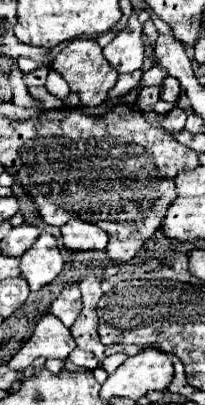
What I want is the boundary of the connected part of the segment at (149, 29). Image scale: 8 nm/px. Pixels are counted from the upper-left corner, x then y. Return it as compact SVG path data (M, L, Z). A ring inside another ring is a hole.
M149 20L147 24L143 24L143 34L147 36L147 44L149 44L149 58L153 60L153 44L157 42L157 36L159 36L159 32L157 32L157 28L155 28L155 24L153 24L152 20Z

